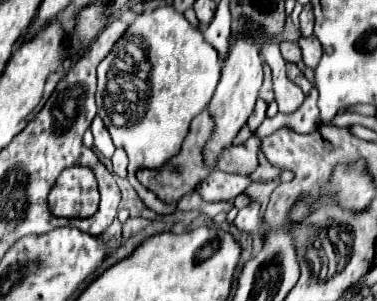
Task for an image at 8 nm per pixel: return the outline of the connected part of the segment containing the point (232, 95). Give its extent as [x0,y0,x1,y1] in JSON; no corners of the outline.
[203,39,263,169]

